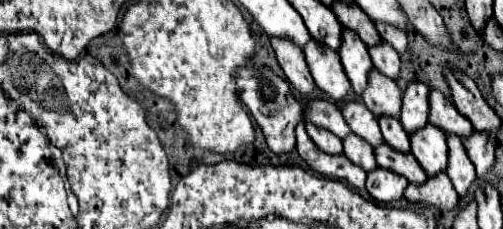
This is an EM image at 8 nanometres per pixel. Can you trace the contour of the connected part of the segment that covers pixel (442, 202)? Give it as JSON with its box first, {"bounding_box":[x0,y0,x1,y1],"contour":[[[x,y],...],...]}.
{"bounding_box":[403,173,459,211],"contour":[[[447,173],[427,177],[427,181],[421,183],[421,185],[409,183],[409,187],[405,189],[403,195],[411,203],[437,207],[439,211],[451,211],[451,209],[455,209],[455,205],[459,201],[459,195],[457,195],[453,183],[449,181]]]}

